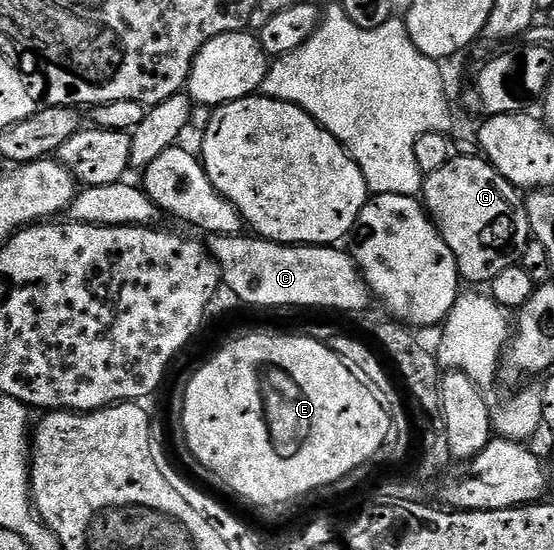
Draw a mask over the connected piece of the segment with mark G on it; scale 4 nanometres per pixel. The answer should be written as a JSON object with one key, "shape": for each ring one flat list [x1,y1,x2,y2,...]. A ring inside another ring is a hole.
{"shape":[[484,157,450,158,439,172,424,179,423,205,447,248,457,258,457,272,466,283,492,283,503,268,518,265,531,235,522,191,508,182]]}

